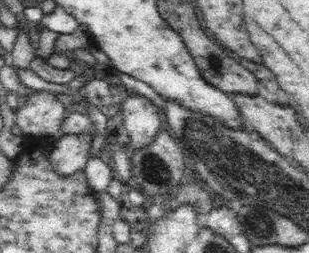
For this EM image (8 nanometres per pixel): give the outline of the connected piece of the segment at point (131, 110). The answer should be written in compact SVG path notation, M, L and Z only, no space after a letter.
M127 89L129 95L123 101L124 116L121 133L129 151L143 150L151 146L162 130L162 119L155 106L145 96Z

